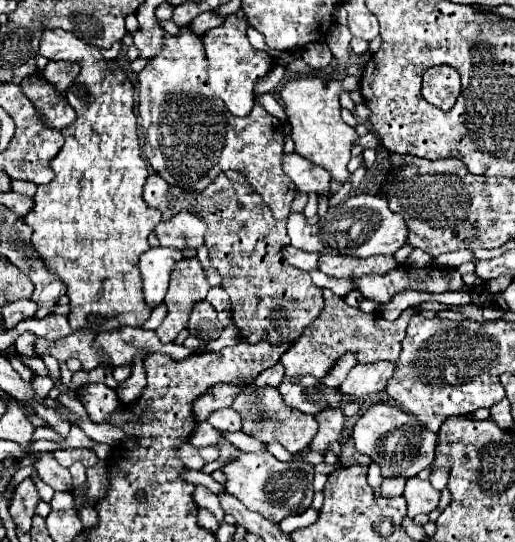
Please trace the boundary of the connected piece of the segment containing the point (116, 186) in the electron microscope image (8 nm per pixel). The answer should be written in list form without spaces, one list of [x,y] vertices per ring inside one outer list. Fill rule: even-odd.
[[[62,29],[44,31],[42,43],[40,43],[40,55],[44,55],[46,59],[66,57],[68,61],[76,61],[80,65],[80,75],[72,81],[70,89],[66,91],[66,99],[76,109],[78,117],[72,125],[62,129],[66,143],[60,149],[60,153],[52,159],[52,169],[56,177],[52,183],[38,187],[38,193],[34,195],[34,209],[24,217],[24,221],[34,229],[32,245],[42,255],[46,267],[58,273],[68,287],[68,297],[72,307],[72,313],[68,315],[68,319],[72,329],[90,327],[90,329],[106,331],[122,325],[142,327],[150,317],[150,309],[142,295],[138,259],[144,251],[150,249],[148,235],[162,221],[162,213],[150,207],[142,197],[142,189],[148,177],[148,167],[140,155],[138,127],[136,127],[136,115],[134,115],[134,87],[116,61],[104,59],[100,49],[86,45],[84,41],[80,41],[68,31],[62,31]],[[74,89],[84,89],[86,93],[82,97],[76,97]],[[98,313],[104,315],[106,321],[100,325],[92,325],[88,321],[88,315],[98,315]]]

